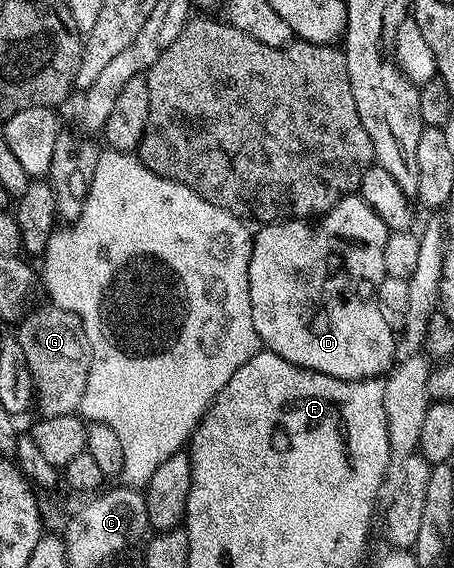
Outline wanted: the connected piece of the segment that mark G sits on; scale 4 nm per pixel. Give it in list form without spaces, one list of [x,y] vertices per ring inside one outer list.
[[[41,306],[32,309],[17,326],[21,352],[25,352],[31,382],[35,386],[37,410],[39,406],[38,413],[48,418],[74,414],[81,404],[81,396],[85,396],[85,383],[89,381],[89,340],[85,340],[76,314],[59,306]]]

